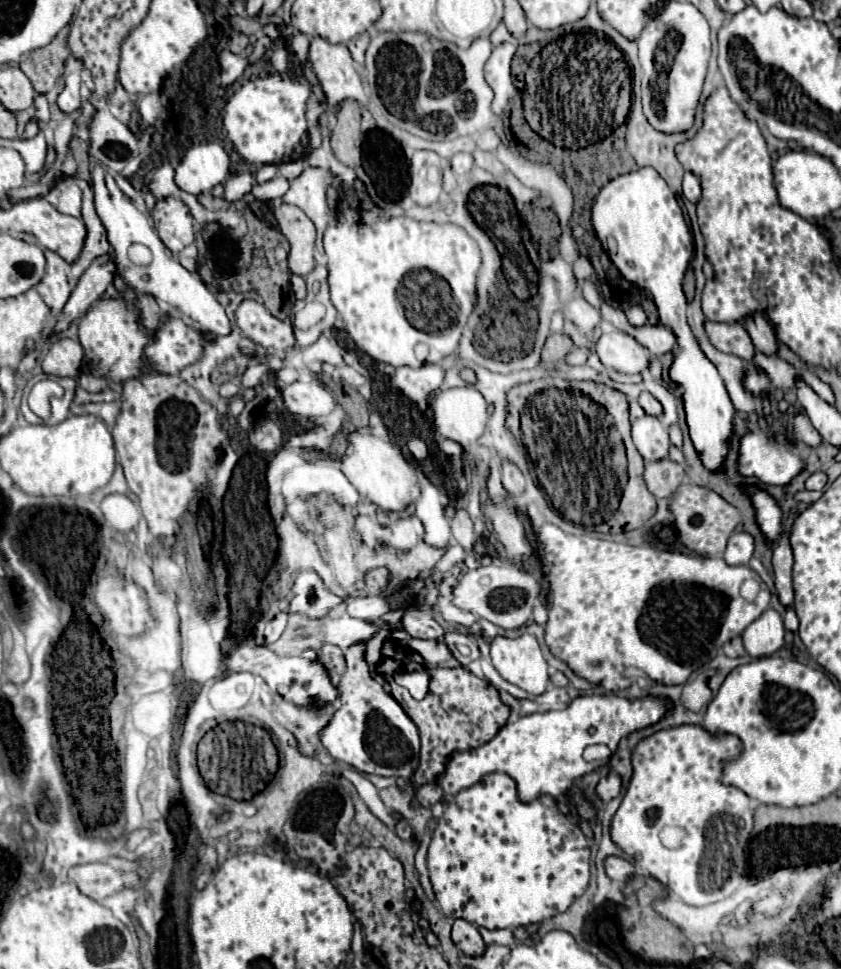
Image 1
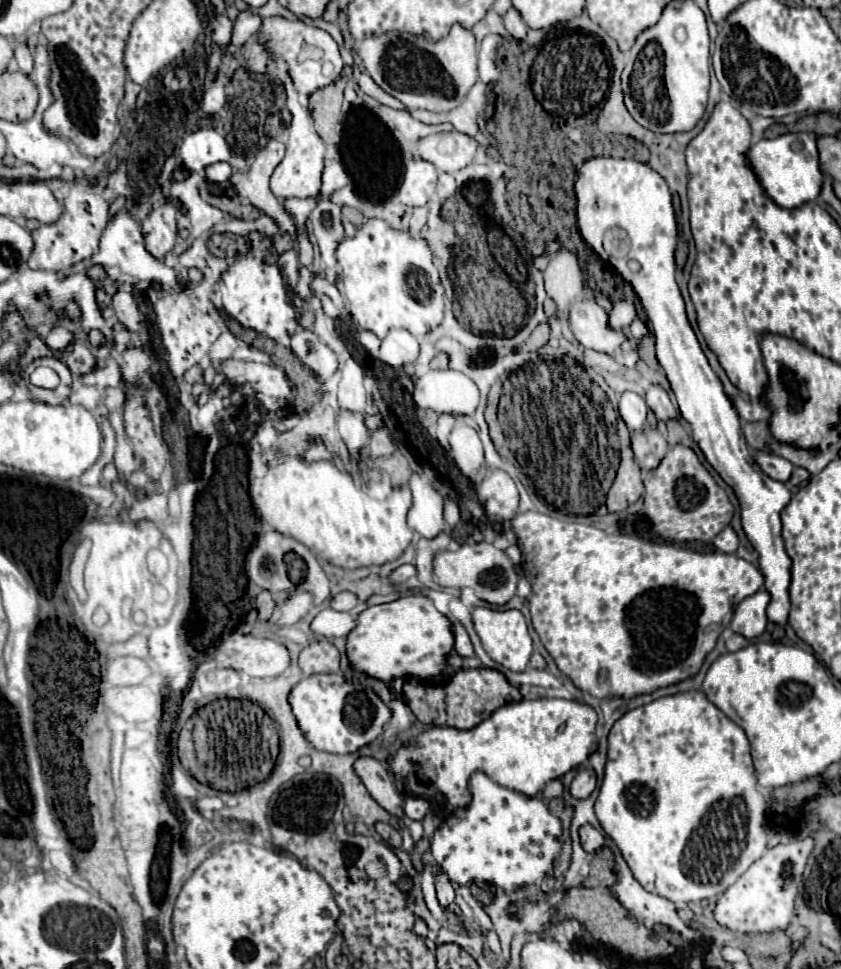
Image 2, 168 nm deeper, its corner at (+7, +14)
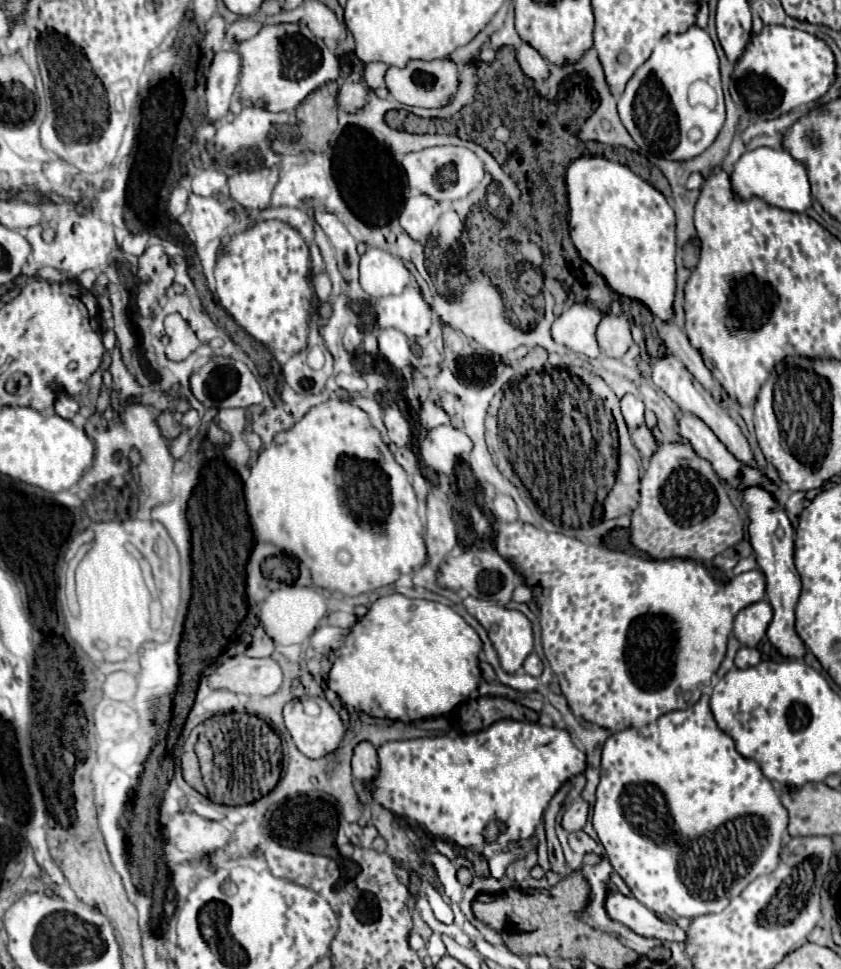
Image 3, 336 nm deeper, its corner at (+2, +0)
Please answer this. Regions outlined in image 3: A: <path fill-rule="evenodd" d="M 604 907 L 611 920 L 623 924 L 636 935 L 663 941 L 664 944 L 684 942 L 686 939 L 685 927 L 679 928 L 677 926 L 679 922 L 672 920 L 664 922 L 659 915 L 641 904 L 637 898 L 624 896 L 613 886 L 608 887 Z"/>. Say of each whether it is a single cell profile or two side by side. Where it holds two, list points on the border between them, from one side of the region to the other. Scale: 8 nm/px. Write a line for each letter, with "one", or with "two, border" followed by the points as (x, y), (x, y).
A: one

